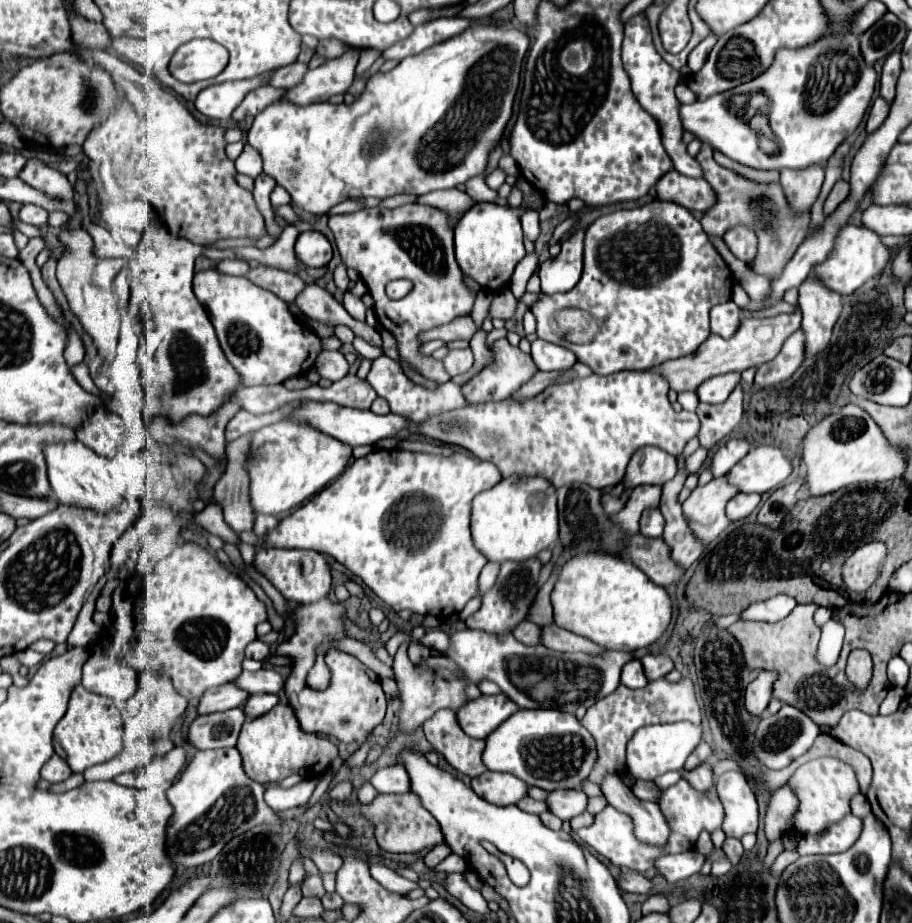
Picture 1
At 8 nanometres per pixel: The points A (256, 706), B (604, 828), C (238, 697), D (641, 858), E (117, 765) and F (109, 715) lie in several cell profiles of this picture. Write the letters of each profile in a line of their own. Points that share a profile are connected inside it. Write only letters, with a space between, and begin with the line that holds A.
A
B D
C
E
F

